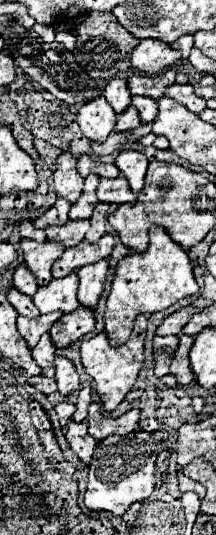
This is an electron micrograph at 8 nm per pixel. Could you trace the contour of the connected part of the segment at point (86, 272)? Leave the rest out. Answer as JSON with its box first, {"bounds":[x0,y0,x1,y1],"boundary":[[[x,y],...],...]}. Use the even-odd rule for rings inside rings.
{"bounds":[76,259,108,309],"boundary":[[[102,259],[98,263],[92,263],[88,267],[82,267],[76,271],[78,279],[80,279],[80,287],[78,287],[78,301],[84,307],[96,309],[98,299],[104,291],[104,281],[108,275],[108,261]]]}

